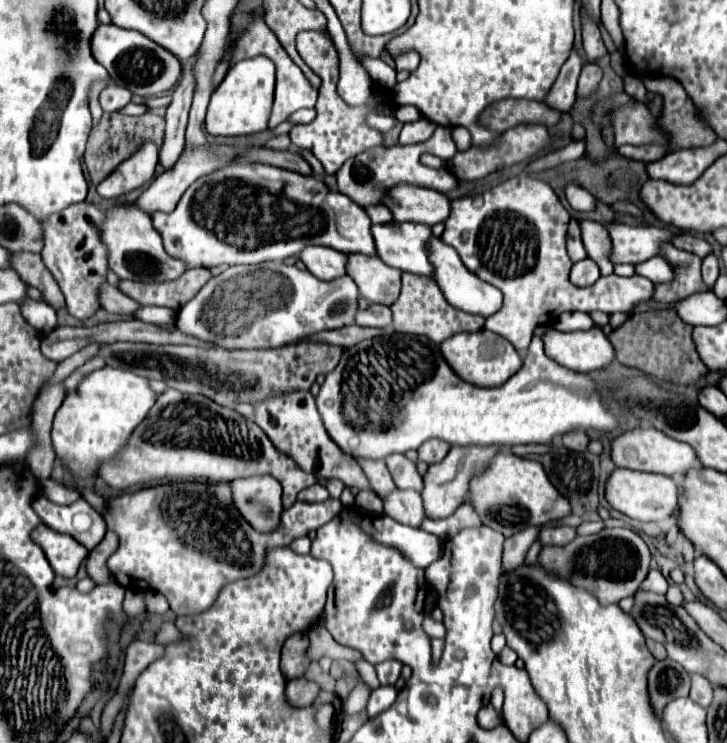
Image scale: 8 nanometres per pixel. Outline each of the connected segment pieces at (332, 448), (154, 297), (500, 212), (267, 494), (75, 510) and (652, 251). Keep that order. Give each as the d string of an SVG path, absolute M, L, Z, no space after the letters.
M310 391L270 395L266 403L254 403L254 423L270 437L276 449L280 449L282 453L286 451L286 455L292 457L306 473L318 473L318 477L326 479L340 479L346 487L370 489L360 463L354 457L346 455L332 439L328 439Z
M200 267L188 269L182 277L168 283L120 281L120 291L136 299L140 305L162 305L178 311L182 303L188 303L210 277L210 271Z
M526 173L522 175L522 179L520 177L508 179L492 187L490 191L484 191L482 195L470 195L452 201L452 213L444 223L446 229L442 233L442 241L446 241L446 245L458 251L468 271L472 271L482 281L498 287L504 293L502 309L486 319L484 329L506 337L516 347L516 351L528 349L536 325L546 325L546 323L552 325L558 319L558 315L564 311L586 311L586 313L602 311L606 315L630 313L640 303L650 303L654 297L654 283L640 275L620 277L612 273L608 277L600 277L590 287L576 287L574 283L570 283L568 275L572 261L566 255L568 221L570 221L570 213L562 207L552 187L546 185L544 181L528 177Z
M246 477L230 483L240 515L260 533L272 533L282 523L282 485L270 477Z
M38 495L32 507L40 515L42 523L58 533L72 535L88 551L92 551L106 533L104 517L84 497L72 505L56 505L44 495Z
M624 223L608 225L612 237L612 261L614 263L642 263L650 257L660 255L662 247L672 243L678 231L662 227L630 227Z

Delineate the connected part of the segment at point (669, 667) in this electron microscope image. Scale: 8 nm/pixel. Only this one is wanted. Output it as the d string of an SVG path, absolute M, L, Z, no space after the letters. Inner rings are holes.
M672 659L656 661L648 671L648 695L656 717L662 717L664 707L678 697L686 697L690 691L690 675Z

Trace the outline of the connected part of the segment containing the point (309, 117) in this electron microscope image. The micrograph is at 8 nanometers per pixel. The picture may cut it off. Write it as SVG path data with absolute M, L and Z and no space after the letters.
M300 109L294 112L290 117L289 121L293 124L308 124L316 117L315 109Z

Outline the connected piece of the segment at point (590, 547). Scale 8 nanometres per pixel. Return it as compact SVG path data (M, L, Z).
M602 529L596 535L576 537L574 541L562 545L562 547L542 547L538 563L542 563L542 567L546 567L550 571L558 571L558 575L562 575L562 577L568 577L568 581L574 583L576 587L594 591L594 595L598 597L598 601L602 605L610 605L610 603L618 603L624 597L632 597L638 591L638 587L642 585L642 581L648 575L650 557L652 555L650 555L648 545L636 531L632 531L632 529Z

